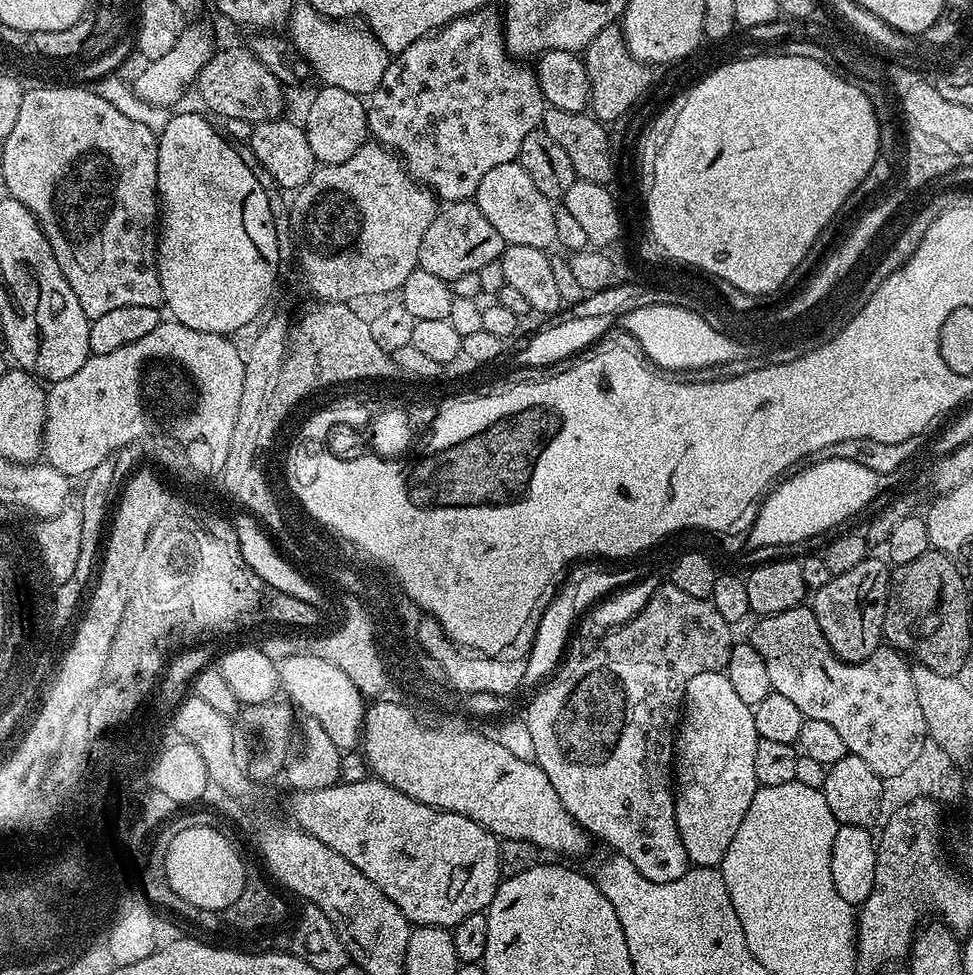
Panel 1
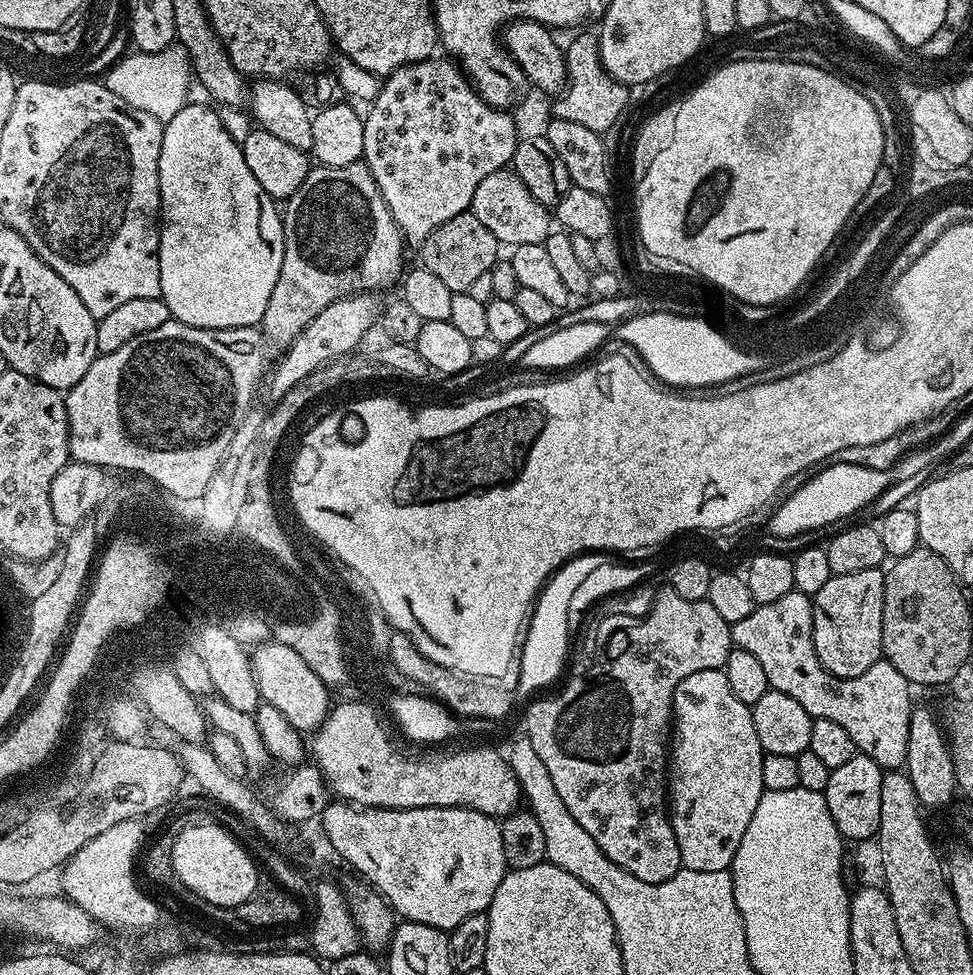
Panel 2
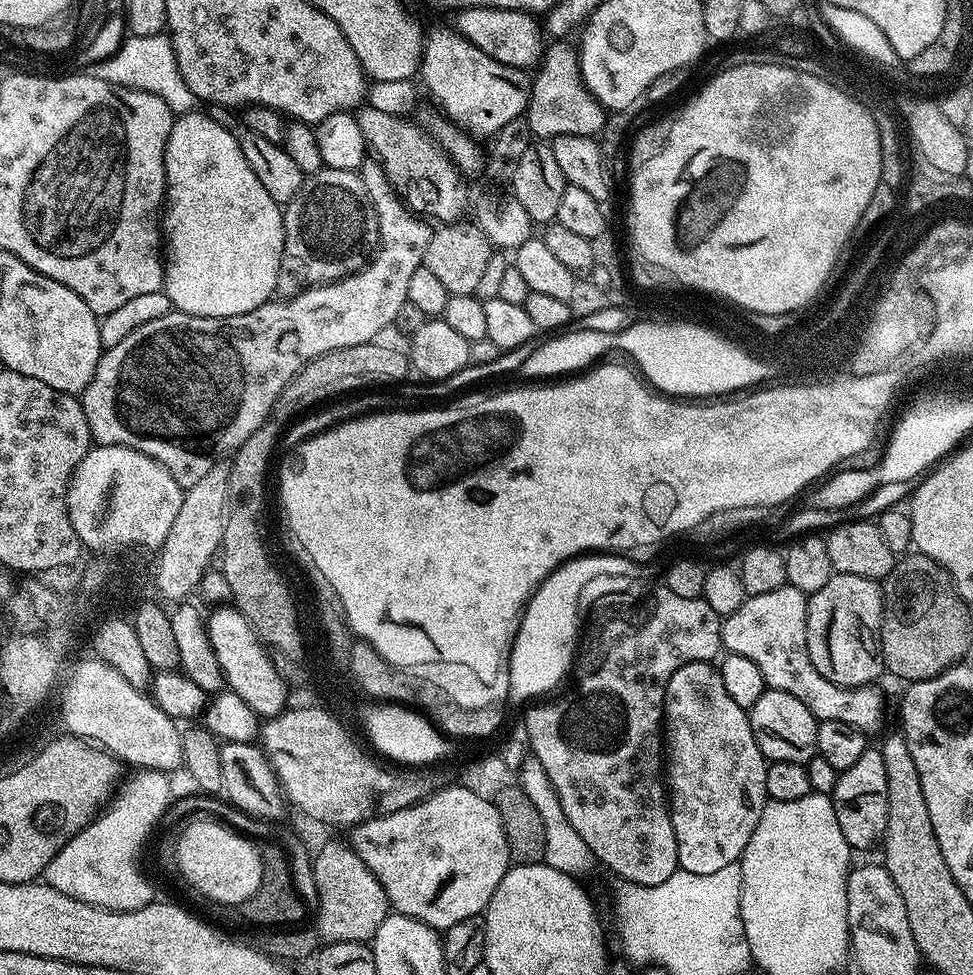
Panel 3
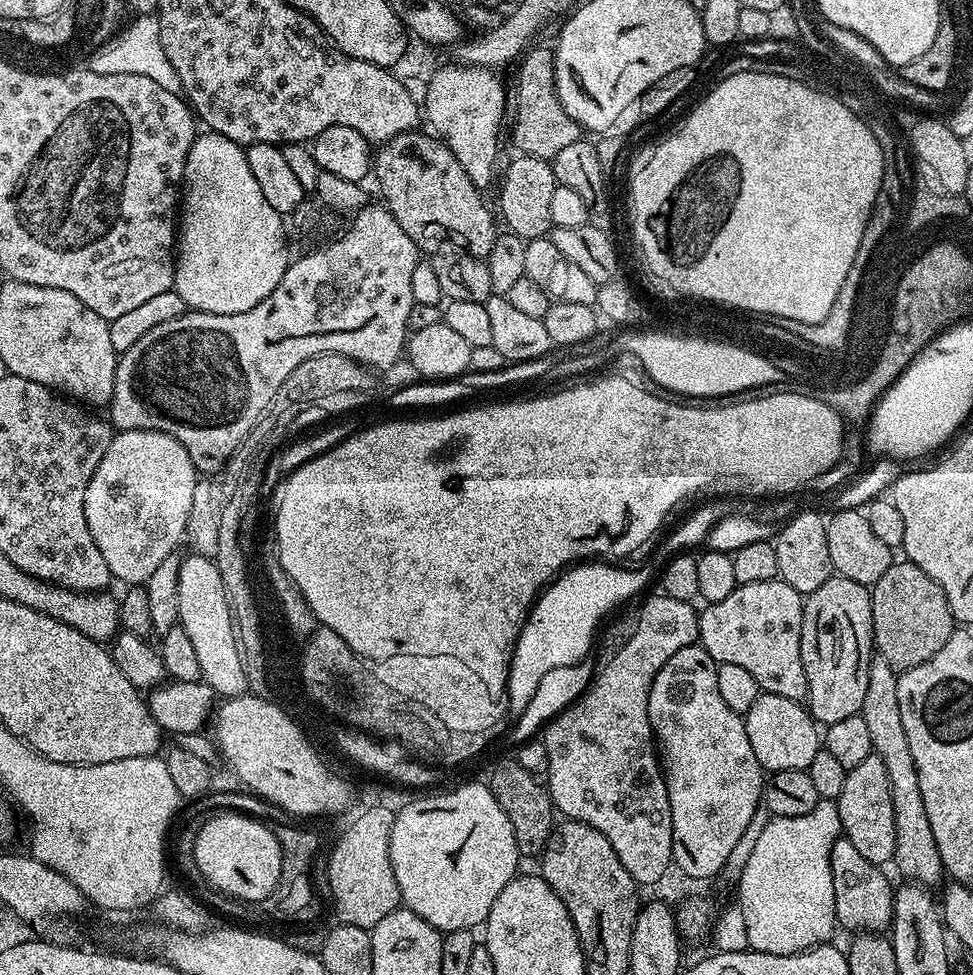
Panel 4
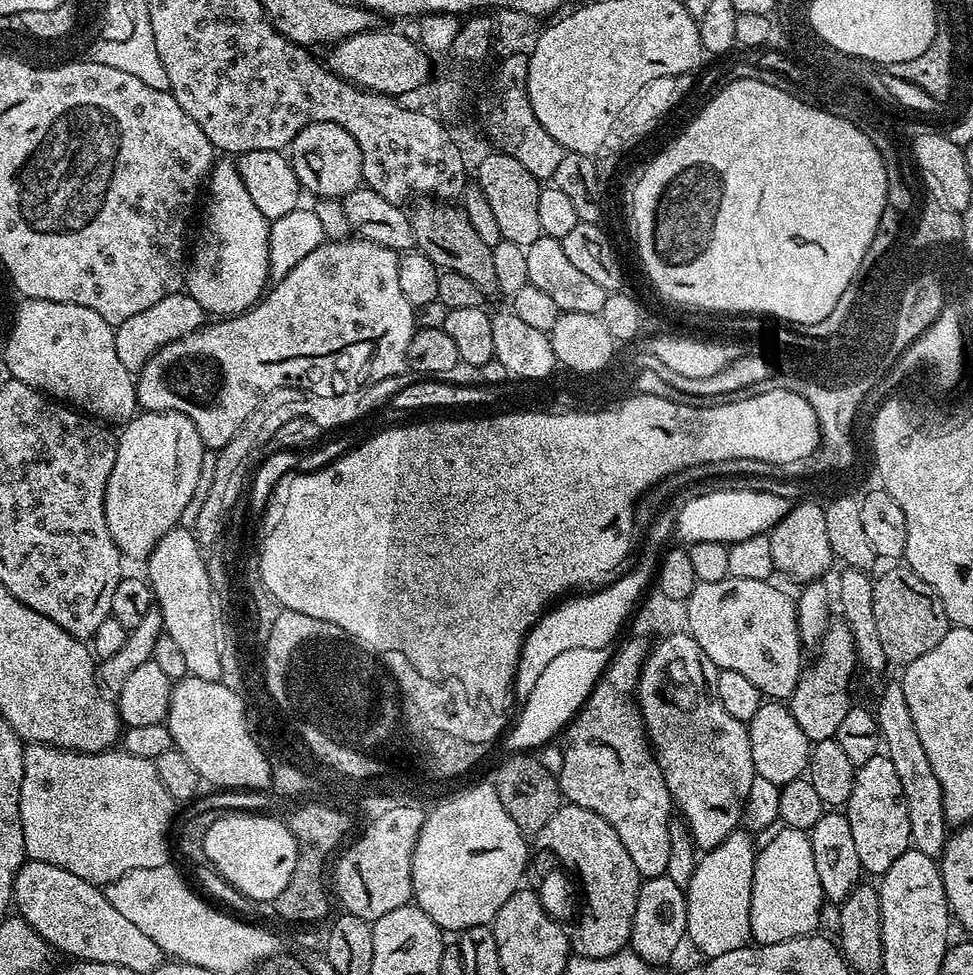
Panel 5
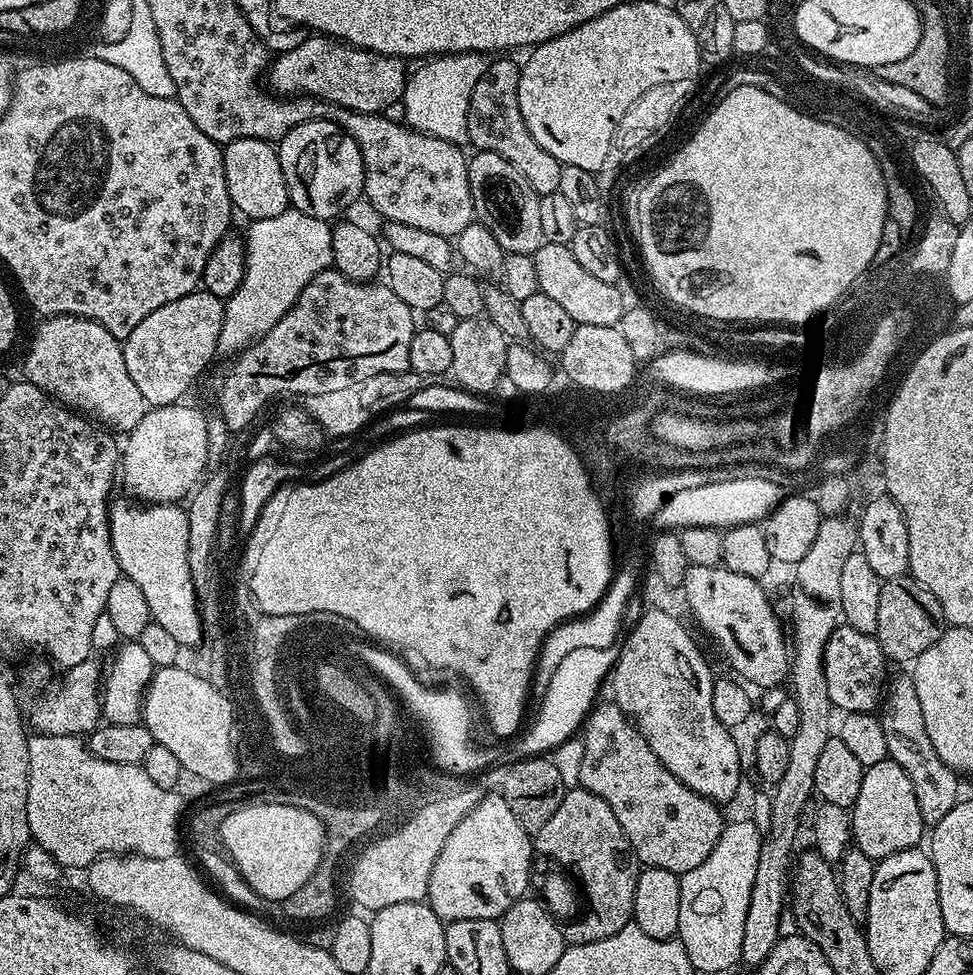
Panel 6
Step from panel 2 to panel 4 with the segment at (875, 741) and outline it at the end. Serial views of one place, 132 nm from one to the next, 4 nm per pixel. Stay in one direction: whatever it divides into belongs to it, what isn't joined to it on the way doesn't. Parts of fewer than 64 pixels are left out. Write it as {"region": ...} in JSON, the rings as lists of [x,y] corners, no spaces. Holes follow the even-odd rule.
{"region":[[[779,578],[766,582],[750,582],[737,584],[735,590],[722,598],[722,602],[705,603],[700,618],[700,647],[710,654],[717,664],[744,667],[754,682],[758,682],[761,693],[778,694],[782,698],[790,698],[801,702],[807,701],[808,683],[806,670],[802,670],[802,614],[805,597],[794,586],[790,586]]]}

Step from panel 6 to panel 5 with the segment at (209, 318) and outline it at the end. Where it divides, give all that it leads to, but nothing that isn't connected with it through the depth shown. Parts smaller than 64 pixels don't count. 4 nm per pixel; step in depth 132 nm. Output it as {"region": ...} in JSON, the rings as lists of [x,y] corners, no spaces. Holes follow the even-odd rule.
{"region":[[[181,290],[158,298],[158,302],[154,302],[154,306],[149,306],[147,310],[126,318],[126,322],[115,325],[114,350],[118,350],[118,358],[122,361],[122,366],[126,366],[128,372],[136,374],[146,366],[148,359],[162,346],[166,346],[186,334],[197,332],[198,329],[205,327],[205,324],[204,308],[198,306],[196,299],[188,295],[187,291]]]}

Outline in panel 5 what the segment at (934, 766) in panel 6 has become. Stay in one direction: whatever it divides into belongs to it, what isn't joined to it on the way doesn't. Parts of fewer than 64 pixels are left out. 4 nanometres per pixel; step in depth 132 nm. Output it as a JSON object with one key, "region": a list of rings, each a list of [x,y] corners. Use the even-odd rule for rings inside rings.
{"region":[[[892,682],[882,692],[876,708],[876,724],[879,726],[884,752],[897,771],[903,797],[906,798],[907,814],[910,821],[911,847],[927,857],[939,859],[943,855],[948,837],[948,823],[945,818],[944,799],[938,778],[931,769],[930,760],[918,739],[918,732],[910,717],[906,696],[898,682]]]}

